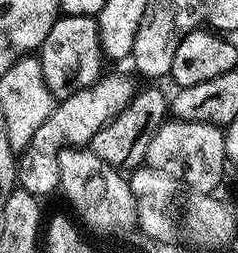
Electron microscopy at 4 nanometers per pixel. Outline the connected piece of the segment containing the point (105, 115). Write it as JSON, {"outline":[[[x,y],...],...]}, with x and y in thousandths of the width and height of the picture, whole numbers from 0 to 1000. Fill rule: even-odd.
{"outline":[[[437,289],[416,320],[366,352],[298,372],[261,391],[227,423],[218,451],[185,490],[139,534],[134,561],[113,577],[88,625],[88,735],[139,771],[185,775],[181,767],[235,763],[248,751],[248,601],[269,585],[349,585],[391,553],[399,526],[437,498],[441,486],[475,478],[542,411],[542,395],[567,372],[571,328],[550,328],[550,308],[534,292]]]}

